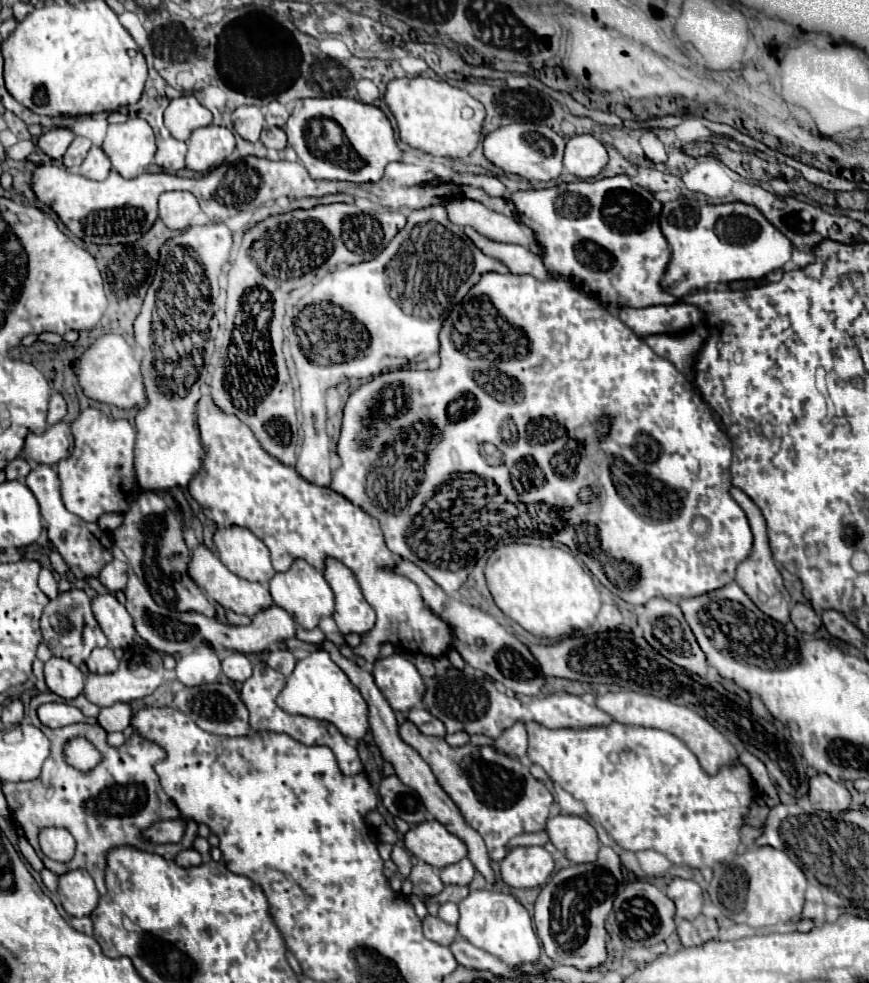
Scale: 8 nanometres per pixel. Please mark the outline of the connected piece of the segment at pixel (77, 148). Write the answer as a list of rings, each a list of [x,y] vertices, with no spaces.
[[[75,137],[75,141],[69,145],[69,149],[67,149],[65,157],[63,157],[63,165],[67,169],[81,165],[83,159],[85,159],[85,155],[87,155],[87,151],[89,151],[89,147],[91,147],[91,141],[89,139]]]

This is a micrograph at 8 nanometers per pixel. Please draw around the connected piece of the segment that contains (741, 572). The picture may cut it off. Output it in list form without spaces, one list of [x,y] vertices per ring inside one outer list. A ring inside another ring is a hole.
[[[731,489],[731,495],[733,499],[739,503],[739,507],[745,511],[747,519],[749,519],[749,525],[751,525],[751,533],[753,533],[753,551],[749,553],[749,557],[739,563],[737,567],[737,575],[735,575],[735,581],[737,585],[747,593],[747,597],[757,605],[757,609],[761,609],[765,615],[769,615],[771,619],[777,619],[779,623],[787,623],[789,621],[789,593],[787,589],[783,587],[783,579],[781,579],[781,573],[779,569],[775,567],[773,563],[773,557],[771,557],[771,549],[769,549],[769,543],[767,543],[767,529],[765,529],[765,519],[759,511],[759,507],[741,491],[741,489]]]

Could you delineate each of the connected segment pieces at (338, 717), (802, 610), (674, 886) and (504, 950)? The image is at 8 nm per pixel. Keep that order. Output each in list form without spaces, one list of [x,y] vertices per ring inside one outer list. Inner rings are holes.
[[[317,649],[309,653],[309,657],[297,661],[285,689],[277,697],[277,705],[291,715],[303,715],[333,723],[343,737],[363,739],[369,731],[369,711],[365,699],[361,697],[359,689],[347,679],[347,675],[333,663],[331,655],[323,649]]]
[[[797,603],[791,609],[791,621],[801,633],[815,633],[821,627],[821,617],[807,603]]]
[[[675,877],[667,885],[667,895],[677,907],[677,917],[695,919],[703,907],[703,891],[695,881]]]
[[[471,891],[459,903],[459,935],[473,943],[475,947],[495,955],[507,965],[521,965],[521,963],[539,963],[541,959],[541,943],[535,935],[531,915],[527,909],[511,895],[499,891]]]

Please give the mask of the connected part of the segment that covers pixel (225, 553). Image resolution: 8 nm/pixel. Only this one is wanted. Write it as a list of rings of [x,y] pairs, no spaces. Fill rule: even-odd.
[[[245,527],[219,529],[213,537],[223,565],[235,575],[267,585],[275,575],[269,549]]]

